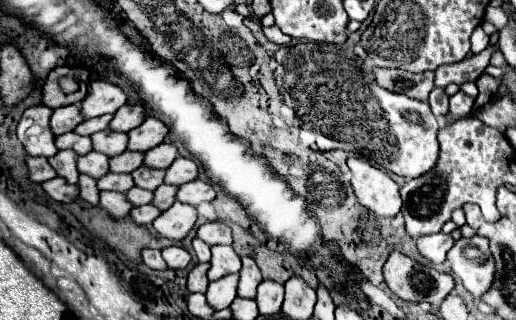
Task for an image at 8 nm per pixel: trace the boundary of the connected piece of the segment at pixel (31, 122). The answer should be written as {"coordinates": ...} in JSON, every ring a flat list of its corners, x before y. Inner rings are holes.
{"coordinates":[[30,106,22,112,18,126,16,126,16,136,24,144,26,154,30,156,54,156,58,150,52,146,52,132,48,126,52,110,46,106]]}

